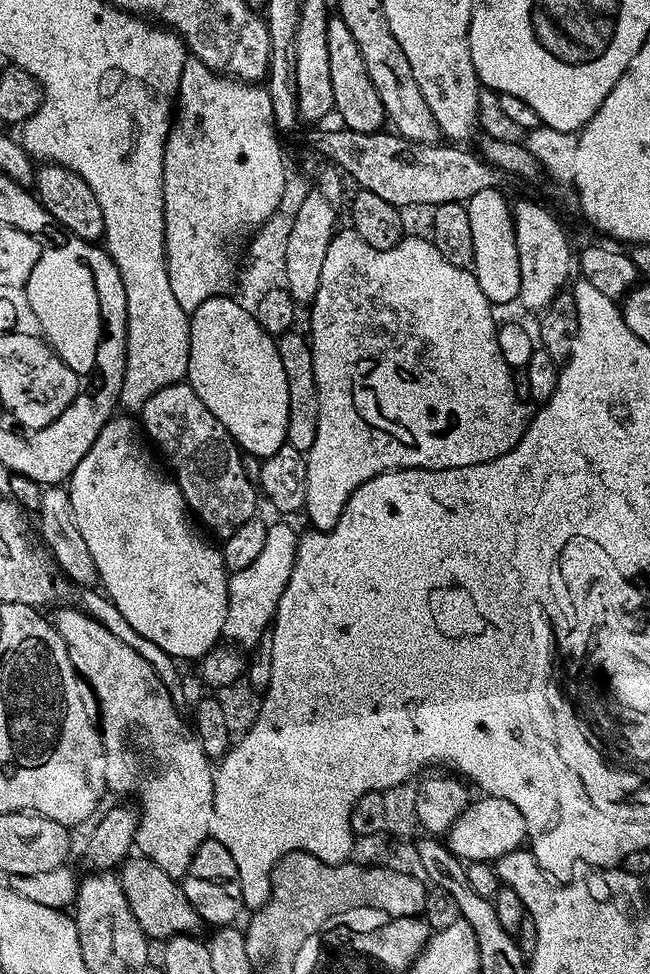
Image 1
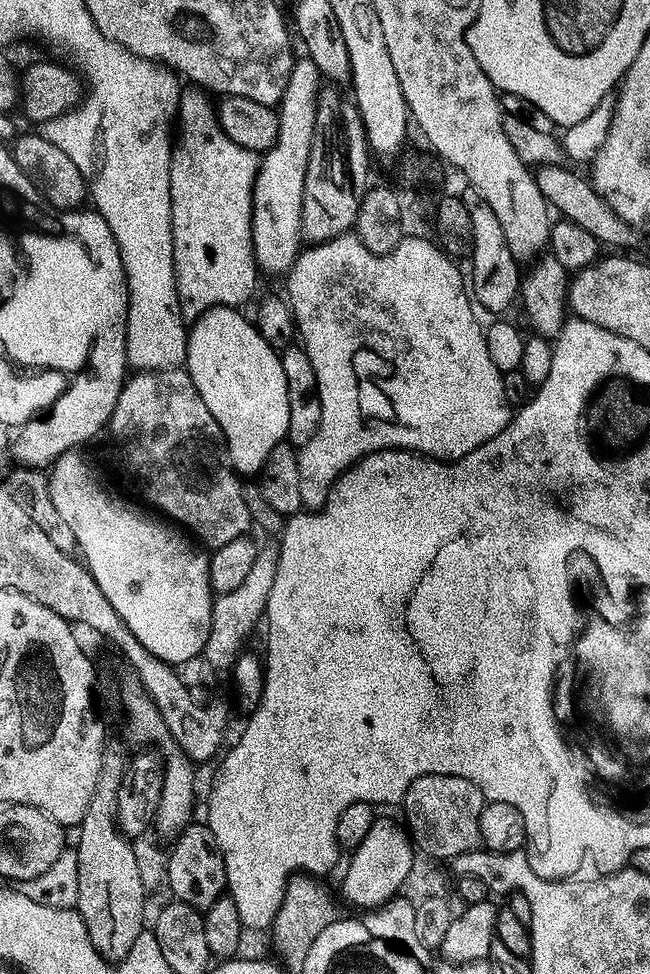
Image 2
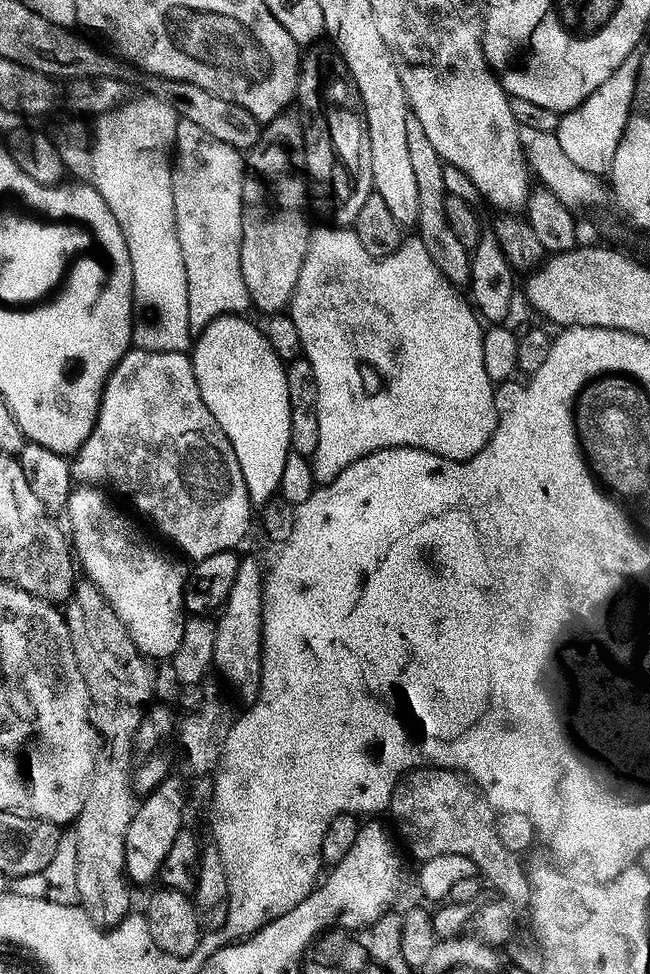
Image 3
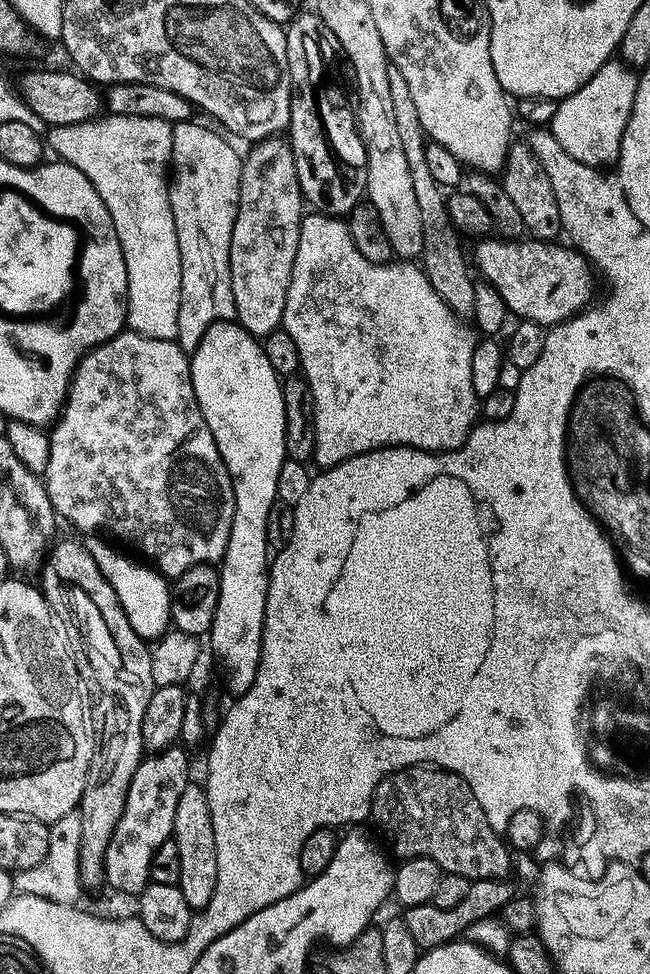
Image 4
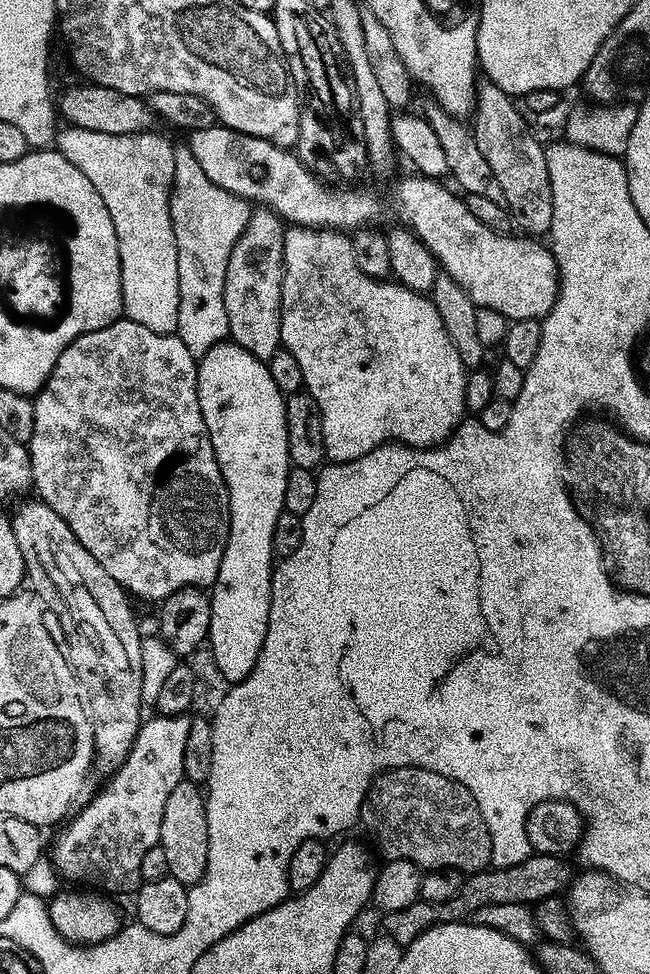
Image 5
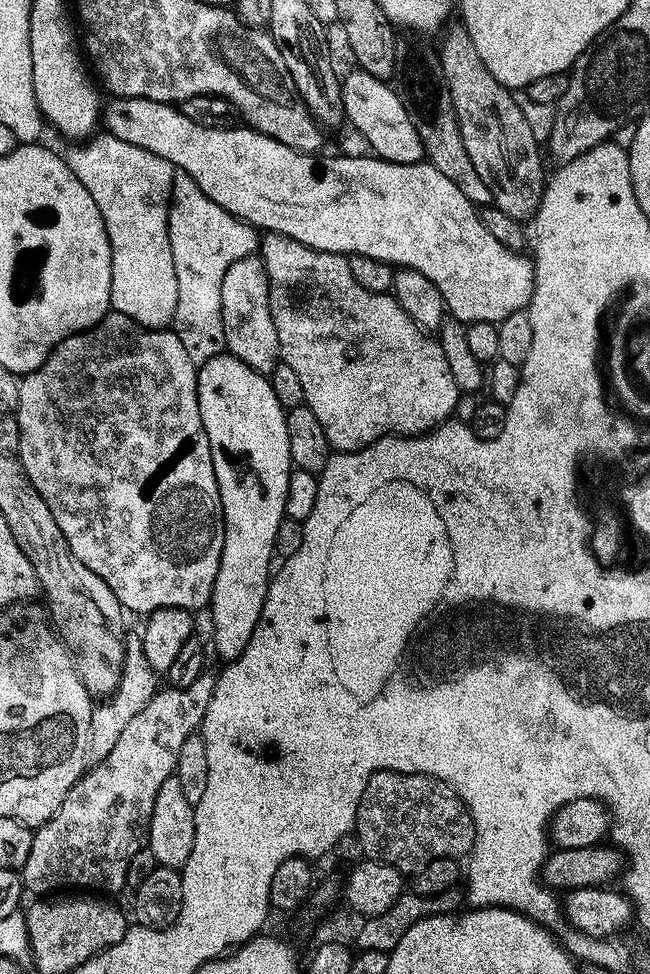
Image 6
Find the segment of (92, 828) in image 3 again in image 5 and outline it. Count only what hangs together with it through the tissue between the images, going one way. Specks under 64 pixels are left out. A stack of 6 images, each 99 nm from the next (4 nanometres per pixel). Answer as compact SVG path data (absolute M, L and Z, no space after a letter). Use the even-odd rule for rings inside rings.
M32 498L11 517L12 529L18 538L18 550L22 550L24 571L31 591L39 596L45 609L56 615L60 628L64 631L63 643L72 671L80 682L80 691L84 698L84 709L92 723L92 742L94 745L94 772L100 778L107 778L122 766L126 754L132 749L134 738L142 723L142 632L136 629L136 616L128 605L129 597L124 587L74 538L70 526L50 506L39 499Z

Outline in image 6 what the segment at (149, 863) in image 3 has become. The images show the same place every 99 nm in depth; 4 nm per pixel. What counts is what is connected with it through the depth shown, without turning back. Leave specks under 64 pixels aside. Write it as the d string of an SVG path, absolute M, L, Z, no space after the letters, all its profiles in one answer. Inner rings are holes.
M201 674L197 680L190 682L188 688L164 686L156 691L150 702L146 703L146 708L127 723L114 750L92 766L80 783L66 794L60 809L33 831L30 858L26 858L22 869L24 886L29 893L37 892L37 897L44 898L59 893L59 888L78 888L74 890L110 894L108 892L116 892L127 885L126 870L130 866L130 858L134 858L134 854L146 846L150 814L154 810L154 798L158 798L158 789L166 778L175 773L182 742L203 725L206 706L210 706L216 685L216 676L208 675Z

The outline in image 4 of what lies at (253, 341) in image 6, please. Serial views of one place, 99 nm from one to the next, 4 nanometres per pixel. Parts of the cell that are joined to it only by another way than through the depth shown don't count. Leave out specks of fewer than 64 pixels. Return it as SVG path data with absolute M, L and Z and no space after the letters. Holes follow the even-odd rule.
M269 138L267 140L257 140L249 148L252 149L249 150L248 156L246 152L240 165L240 209L234 218L234 234L230 238L230 286L234 290L235 323L240 324L251 336L263 338L277 331L284 322L286 290L290 286L290 274L294 270L294 254L298 254L298 234L300 233L300 221L303 220L306 215L306 201L304 195L300 193L298 170L294 162L294 150L287 139Z

